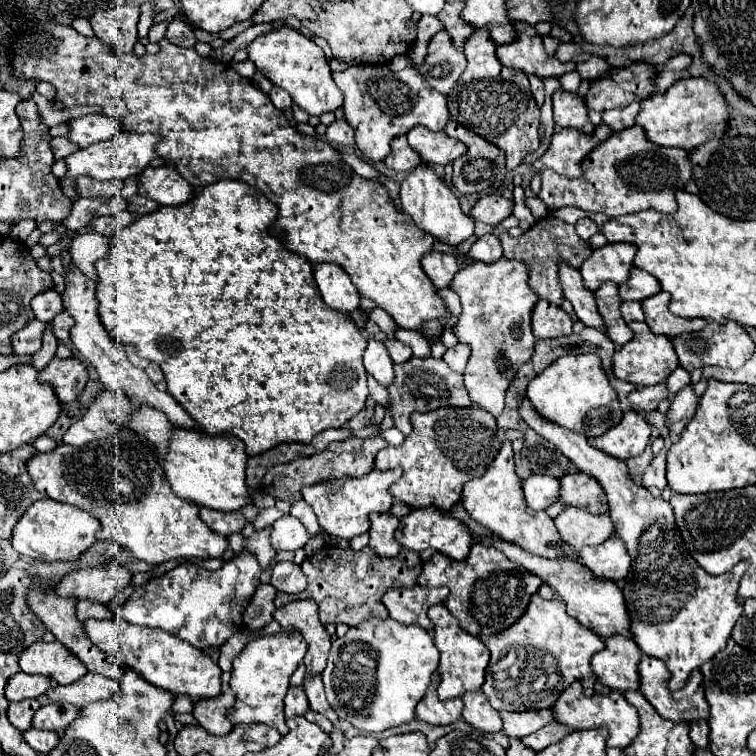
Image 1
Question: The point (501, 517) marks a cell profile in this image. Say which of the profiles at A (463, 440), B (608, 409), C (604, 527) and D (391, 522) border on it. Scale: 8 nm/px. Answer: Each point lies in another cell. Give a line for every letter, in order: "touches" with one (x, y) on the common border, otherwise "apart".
A: touches (483, 473)
B: apart
C: touches (562, 540)
D: apart

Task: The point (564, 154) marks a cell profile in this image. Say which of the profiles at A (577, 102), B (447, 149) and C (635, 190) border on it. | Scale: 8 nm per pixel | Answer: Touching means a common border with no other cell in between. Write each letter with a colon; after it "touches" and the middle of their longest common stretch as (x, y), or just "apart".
A: touches (577, 129)
B: apart
C: touches (580, 164)

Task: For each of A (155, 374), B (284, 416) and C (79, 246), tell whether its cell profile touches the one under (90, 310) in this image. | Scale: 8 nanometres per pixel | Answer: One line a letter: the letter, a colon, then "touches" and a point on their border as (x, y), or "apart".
A: touches (153, 382)
B: touches (99, 317)
C: touches (83, 271)

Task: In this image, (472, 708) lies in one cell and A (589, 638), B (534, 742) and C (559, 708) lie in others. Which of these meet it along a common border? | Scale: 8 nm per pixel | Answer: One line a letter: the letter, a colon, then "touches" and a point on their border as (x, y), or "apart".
A: touches (488, 701)
B: apart
C: apart

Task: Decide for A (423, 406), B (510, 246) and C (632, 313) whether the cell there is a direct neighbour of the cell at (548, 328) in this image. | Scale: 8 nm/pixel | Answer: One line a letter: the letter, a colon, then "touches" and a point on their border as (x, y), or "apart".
A: apart
B: touches (549, 301)
C: apart

